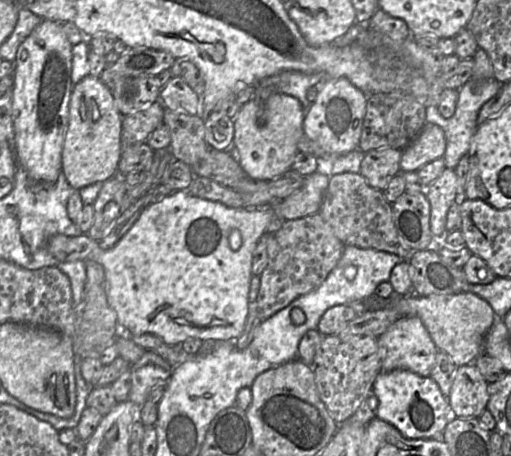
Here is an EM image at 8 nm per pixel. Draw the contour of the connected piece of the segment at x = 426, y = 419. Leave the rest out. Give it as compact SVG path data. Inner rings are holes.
M403 369L381 371L371 392L378 400L376 417L395 427L407 439L436 439L448 424L447 410L451 408L437 383L429 376L422 377Z

